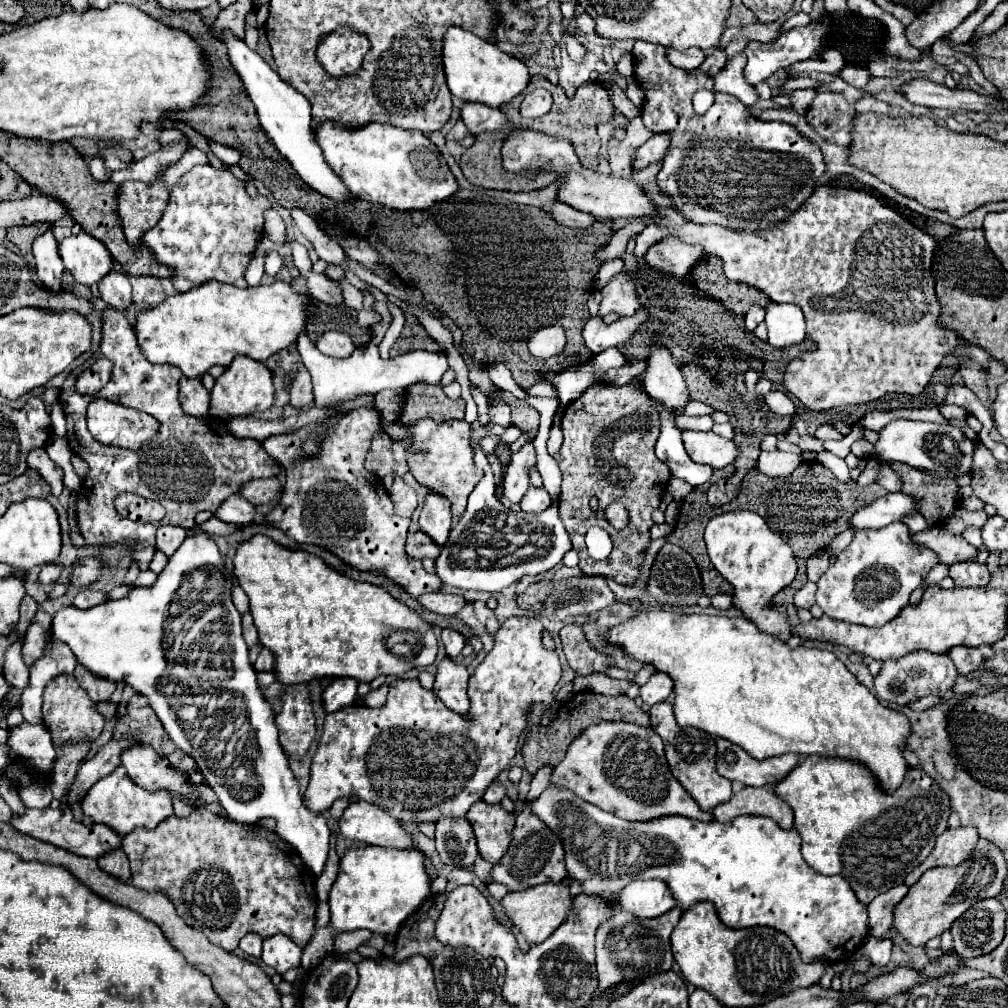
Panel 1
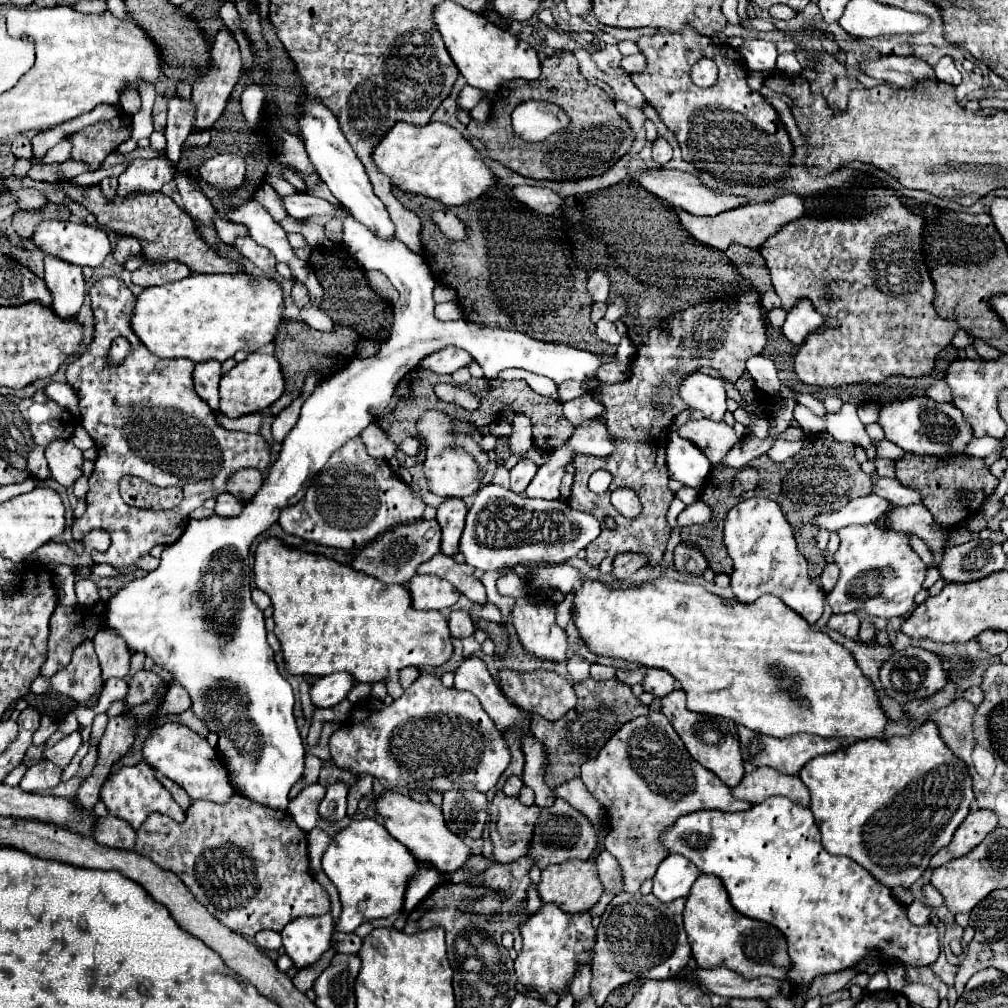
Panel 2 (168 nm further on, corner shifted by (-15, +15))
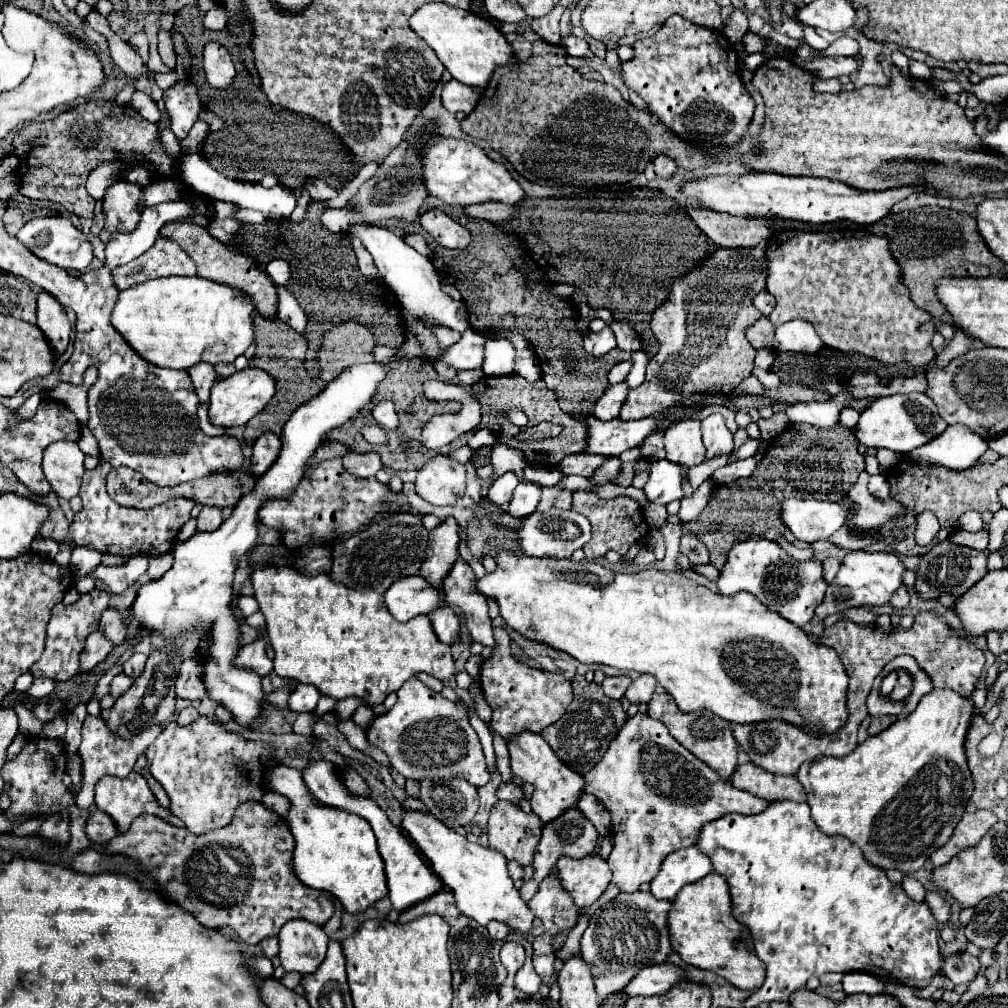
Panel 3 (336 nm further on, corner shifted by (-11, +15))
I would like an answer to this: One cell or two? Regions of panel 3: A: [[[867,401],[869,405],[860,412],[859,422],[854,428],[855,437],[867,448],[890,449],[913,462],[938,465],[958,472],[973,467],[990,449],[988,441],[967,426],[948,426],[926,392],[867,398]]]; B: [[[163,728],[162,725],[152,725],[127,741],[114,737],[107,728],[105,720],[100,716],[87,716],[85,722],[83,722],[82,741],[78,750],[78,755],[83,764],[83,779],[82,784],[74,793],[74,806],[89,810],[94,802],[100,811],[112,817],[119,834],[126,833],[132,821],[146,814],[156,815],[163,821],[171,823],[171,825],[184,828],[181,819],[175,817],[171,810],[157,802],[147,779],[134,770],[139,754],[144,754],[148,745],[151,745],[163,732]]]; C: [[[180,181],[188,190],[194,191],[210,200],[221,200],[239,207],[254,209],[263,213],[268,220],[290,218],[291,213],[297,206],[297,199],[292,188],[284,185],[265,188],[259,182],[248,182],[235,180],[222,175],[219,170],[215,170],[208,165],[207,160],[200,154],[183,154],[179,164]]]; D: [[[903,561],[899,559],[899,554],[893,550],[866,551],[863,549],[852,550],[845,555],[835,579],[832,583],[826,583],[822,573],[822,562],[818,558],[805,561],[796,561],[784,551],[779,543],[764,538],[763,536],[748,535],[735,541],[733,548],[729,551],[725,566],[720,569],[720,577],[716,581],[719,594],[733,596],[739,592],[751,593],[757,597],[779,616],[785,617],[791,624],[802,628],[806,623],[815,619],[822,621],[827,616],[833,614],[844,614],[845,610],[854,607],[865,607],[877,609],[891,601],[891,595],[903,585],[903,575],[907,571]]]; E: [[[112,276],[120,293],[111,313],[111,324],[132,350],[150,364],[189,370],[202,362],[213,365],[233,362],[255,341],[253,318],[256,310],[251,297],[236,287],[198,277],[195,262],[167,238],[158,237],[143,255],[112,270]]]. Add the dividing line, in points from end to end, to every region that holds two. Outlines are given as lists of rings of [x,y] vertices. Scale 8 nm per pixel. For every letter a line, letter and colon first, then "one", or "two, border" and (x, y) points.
A: two, border (948, 426), (942, 433), (924, 444), (913, 448), (904, 455)
B: two, border (134, 770), (123, 777), (114, 775), (103, 776), (94, 785), (93, 801)
C: one
D: two, border (828, 583), (824, 597), (815, 607), (815, 618)
E: two, border (196, 276), (162, 276), (145, 280), (120, 291)

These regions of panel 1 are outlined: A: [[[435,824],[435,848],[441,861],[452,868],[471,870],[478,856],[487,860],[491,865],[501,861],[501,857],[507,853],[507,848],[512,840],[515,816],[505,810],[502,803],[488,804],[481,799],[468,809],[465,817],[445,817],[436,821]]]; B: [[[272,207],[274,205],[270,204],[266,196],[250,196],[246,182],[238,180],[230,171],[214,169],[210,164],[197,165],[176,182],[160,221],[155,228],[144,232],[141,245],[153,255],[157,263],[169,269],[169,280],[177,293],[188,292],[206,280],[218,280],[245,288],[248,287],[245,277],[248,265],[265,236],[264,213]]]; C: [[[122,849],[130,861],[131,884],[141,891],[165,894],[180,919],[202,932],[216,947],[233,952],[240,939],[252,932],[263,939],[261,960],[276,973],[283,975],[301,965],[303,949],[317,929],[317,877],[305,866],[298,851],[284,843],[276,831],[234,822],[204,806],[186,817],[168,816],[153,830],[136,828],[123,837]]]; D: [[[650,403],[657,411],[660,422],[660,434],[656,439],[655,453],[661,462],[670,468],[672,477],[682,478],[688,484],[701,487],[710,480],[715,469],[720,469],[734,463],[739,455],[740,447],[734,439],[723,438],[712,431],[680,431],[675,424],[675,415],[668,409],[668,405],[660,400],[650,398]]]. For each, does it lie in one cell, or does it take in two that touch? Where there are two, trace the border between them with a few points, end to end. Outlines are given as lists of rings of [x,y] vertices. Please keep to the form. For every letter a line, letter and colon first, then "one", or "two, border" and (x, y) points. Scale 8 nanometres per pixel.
A: two, border (465, 816), (472, 828), (479, 855)
B: one
C: two, border (263, 939), (273, 933), (283, 933), (302, 949)
D: two, border (682, 431), (680, 435), (686, 454), (694, 461), (706, 463), (715, 468)

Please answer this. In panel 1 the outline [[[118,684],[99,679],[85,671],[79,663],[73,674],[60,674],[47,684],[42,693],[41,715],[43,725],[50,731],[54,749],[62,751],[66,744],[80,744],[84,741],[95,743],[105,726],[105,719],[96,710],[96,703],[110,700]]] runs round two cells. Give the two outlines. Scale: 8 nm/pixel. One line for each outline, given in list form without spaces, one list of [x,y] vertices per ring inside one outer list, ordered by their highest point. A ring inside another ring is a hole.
[[[79,663],[76,665],[73,676],[76,683],[85,690],[85,694],[88,694],[94,703],[109,701],[118,686],[117,683],[99,679],[89,671],[85,671]]]
[[[60,674],[47,684],[42,693],[41,715],[43,725],[50,731],[54,749],[62,751],[66,744],[80,744],[84,741],[95,743],[105,726],[105,719],[96,710],[96,703],[76,683],[73,674]]]

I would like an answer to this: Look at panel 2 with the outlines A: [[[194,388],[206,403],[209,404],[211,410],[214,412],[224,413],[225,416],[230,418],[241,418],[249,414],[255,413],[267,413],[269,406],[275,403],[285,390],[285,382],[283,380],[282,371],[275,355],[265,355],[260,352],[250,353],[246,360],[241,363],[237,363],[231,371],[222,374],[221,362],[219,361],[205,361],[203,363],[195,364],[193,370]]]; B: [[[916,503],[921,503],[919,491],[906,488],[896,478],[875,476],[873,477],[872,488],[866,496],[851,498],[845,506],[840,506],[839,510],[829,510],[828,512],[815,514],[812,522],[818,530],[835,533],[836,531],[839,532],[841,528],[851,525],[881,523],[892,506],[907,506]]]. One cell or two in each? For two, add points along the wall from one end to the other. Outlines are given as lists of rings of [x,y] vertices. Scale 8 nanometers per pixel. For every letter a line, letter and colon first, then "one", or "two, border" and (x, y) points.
A: two, border (222, 374), (218, 384), (218, 408), (220, 410)
B: two, border (870, 491), (886, 499), (891, 506)

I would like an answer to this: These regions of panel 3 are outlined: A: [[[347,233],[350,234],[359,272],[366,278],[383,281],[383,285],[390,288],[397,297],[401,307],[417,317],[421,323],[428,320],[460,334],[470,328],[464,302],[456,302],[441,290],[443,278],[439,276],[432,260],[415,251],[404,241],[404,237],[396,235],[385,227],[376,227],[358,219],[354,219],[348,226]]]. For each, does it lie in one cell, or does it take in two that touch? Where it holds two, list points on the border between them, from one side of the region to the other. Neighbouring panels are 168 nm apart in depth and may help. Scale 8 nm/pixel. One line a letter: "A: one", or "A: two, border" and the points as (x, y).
A: two, border (350, 234), (354, 234), (366, 248), (382, 280)

